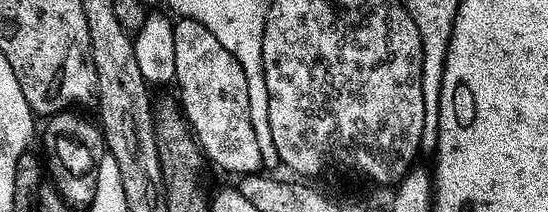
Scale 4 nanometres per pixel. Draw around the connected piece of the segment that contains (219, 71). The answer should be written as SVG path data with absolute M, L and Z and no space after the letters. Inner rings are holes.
M178 20L175 35L176 88L181 88L181 105L187 122L201 152L225 173L257 175L261 169L263 142L258 126L253 124L253 104L243 67L198 21Z

